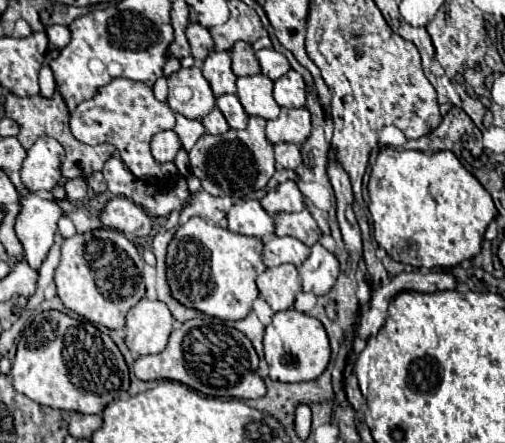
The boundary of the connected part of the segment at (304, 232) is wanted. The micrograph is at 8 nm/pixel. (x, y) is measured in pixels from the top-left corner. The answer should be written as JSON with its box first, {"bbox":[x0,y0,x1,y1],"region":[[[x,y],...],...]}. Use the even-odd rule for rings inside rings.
{"bbox":[275,210,321,246],"region":[[[307,210],[279,212],[275,216],[275,222],[277,222],[277,230],[275,230],[277,236],[293,236],[307,246],[313,246],[321,238],[321,230],[315,218]]]}

